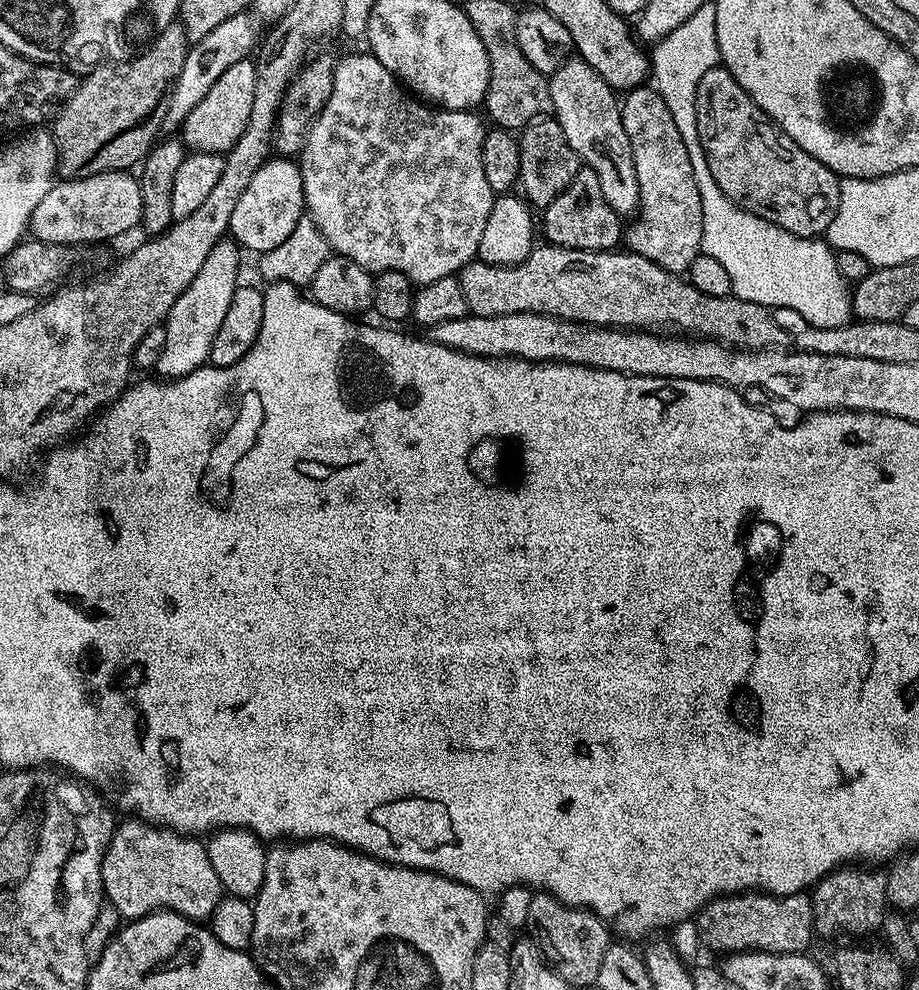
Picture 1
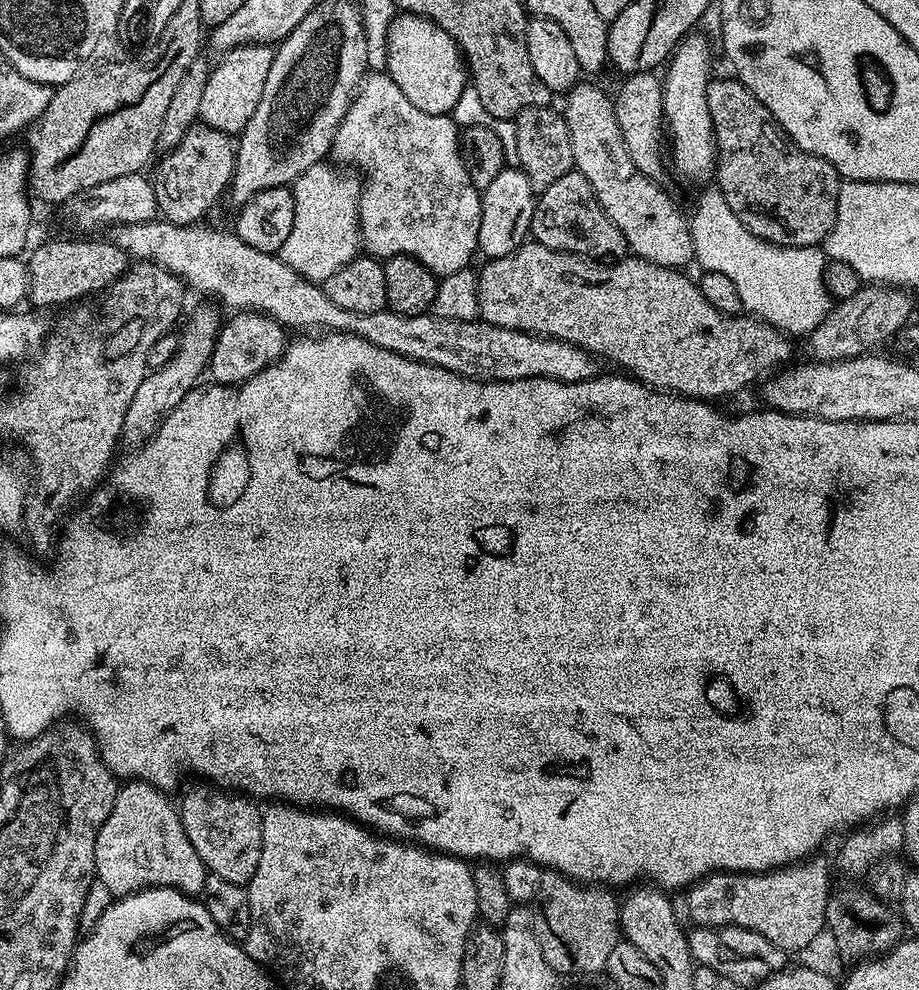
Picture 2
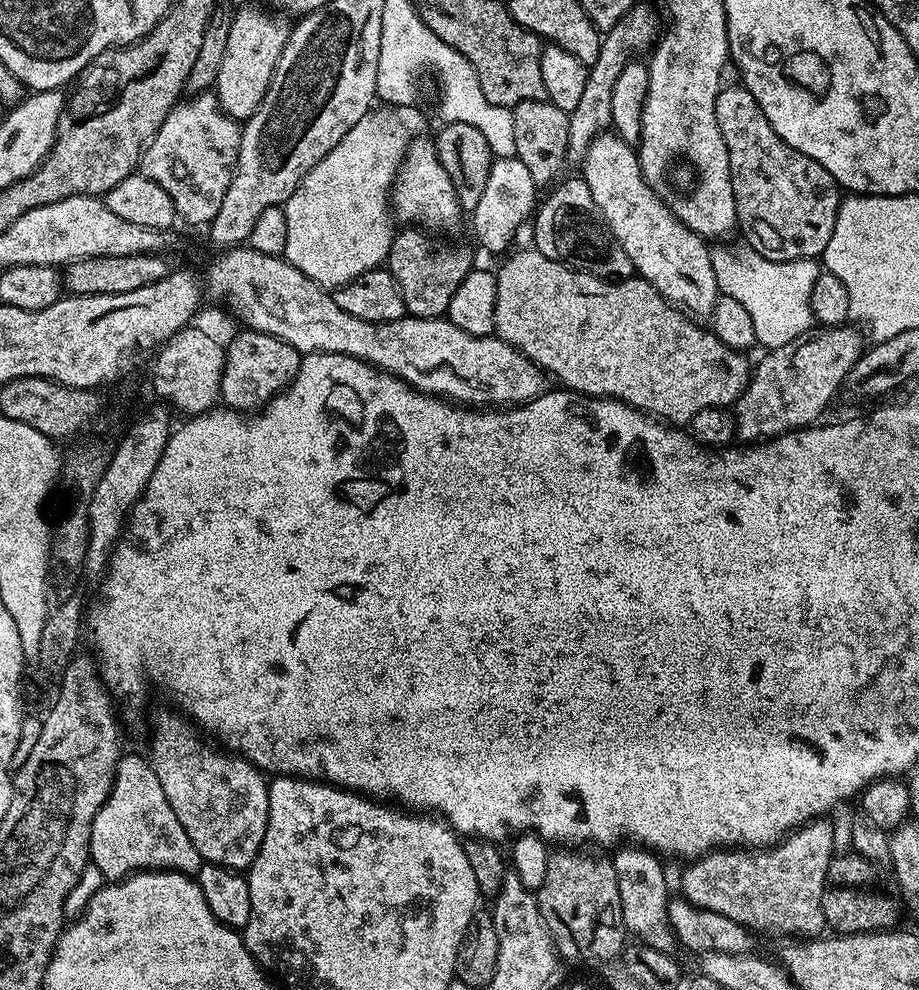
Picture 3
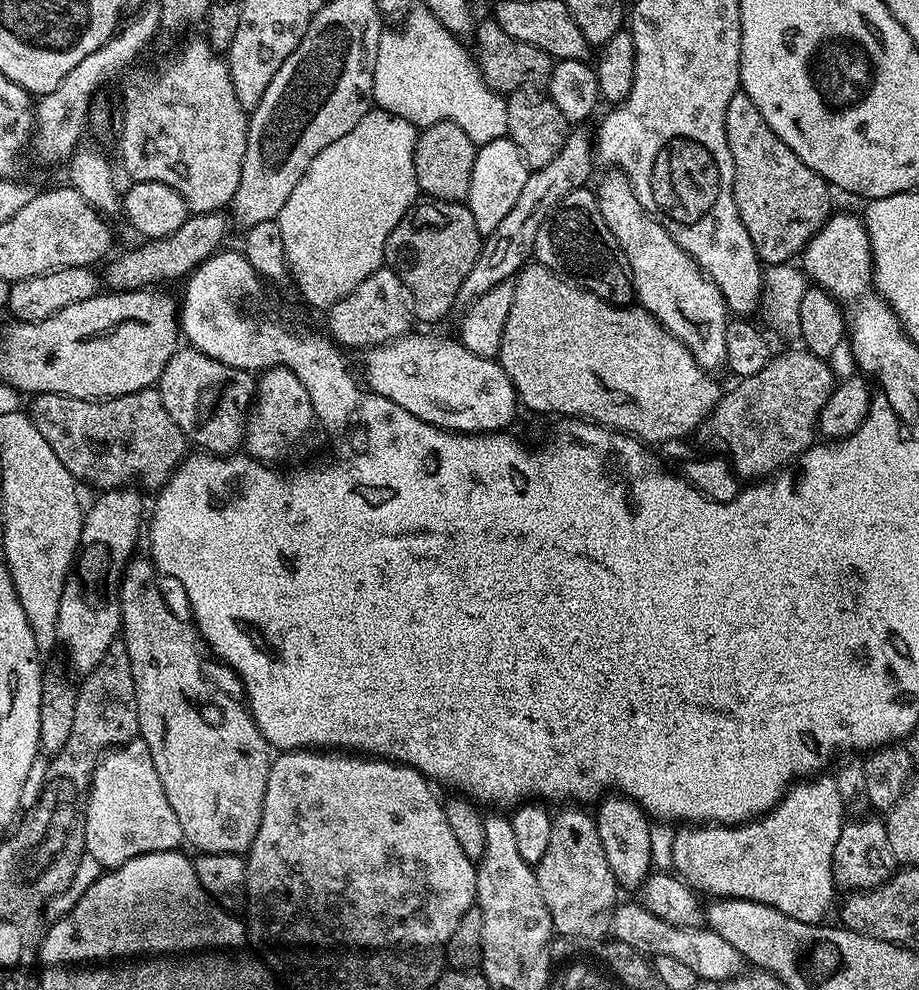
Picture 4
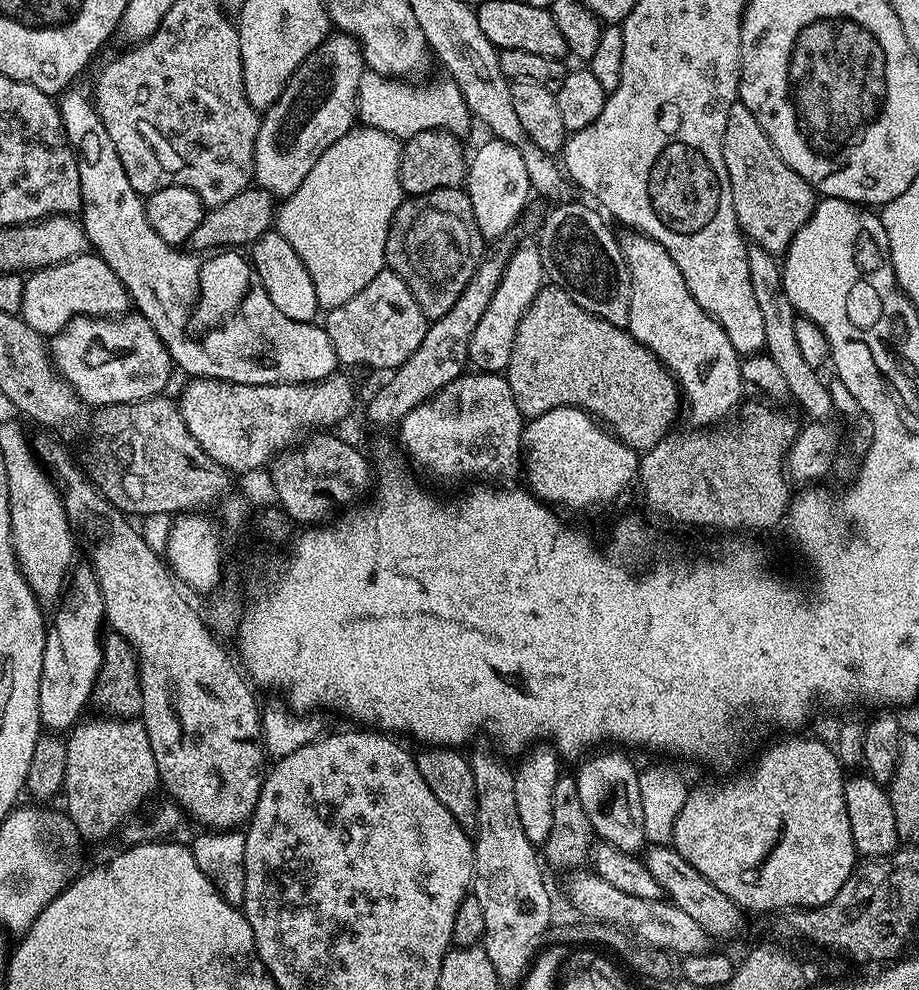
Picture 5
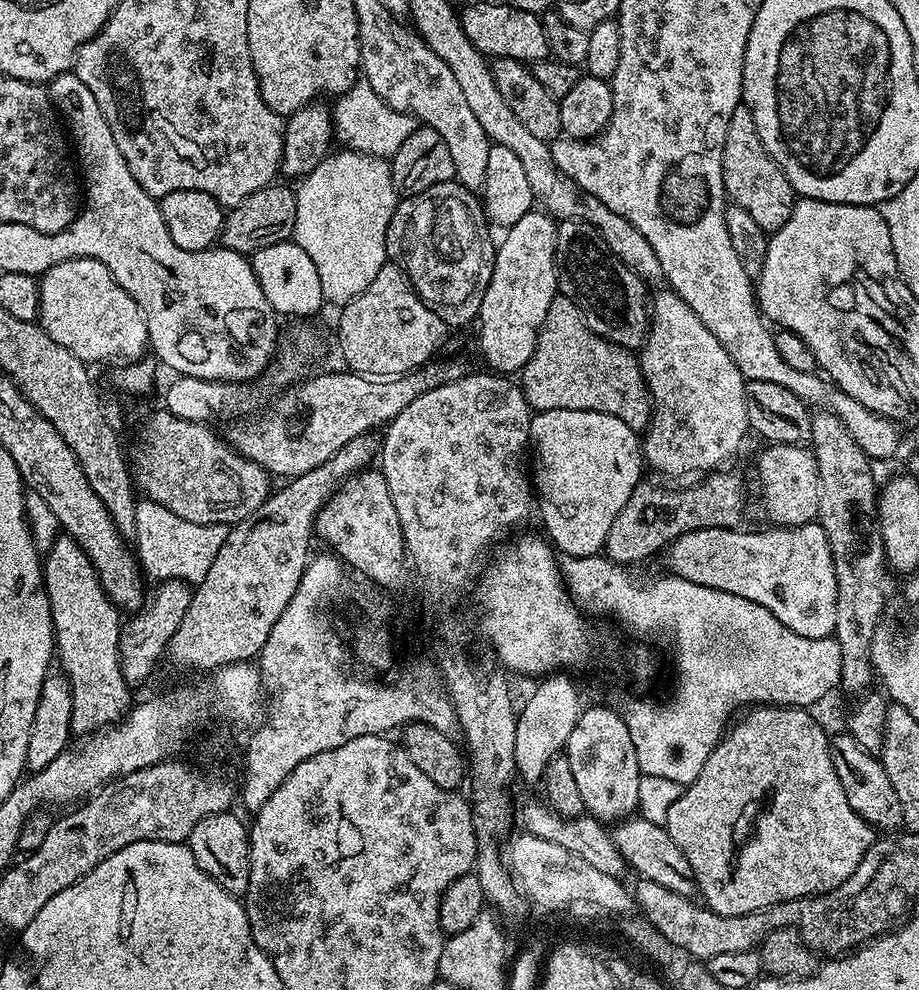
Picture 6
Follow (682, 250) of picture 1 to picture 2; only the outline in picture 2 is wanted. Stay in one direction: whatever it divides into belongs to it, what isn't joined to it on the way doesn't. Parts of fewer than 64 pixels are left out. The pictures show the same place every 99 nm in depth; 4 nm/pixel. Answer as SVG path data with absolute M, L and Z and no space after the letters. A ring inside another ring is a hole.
M655 71L634 72L623 77L624 85L620 93L614 96L616 105L616 121L618 130L622 130L622 138L626 142L626 150L630 158L634 158L634 166L642 170L642 174L653 178L666 168L666 125L664 122L664 85Z

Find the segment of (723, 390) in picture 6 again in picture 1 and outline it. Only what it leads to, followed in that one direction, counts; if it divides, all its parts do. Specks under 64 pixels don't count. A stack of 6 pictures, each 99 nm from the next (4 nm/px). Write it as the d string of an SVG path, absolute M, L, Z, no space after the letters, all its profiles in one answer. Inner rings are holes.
M579 58L565 60L558 71L551 73L548 85L554 118L562 126L562 134L566 134L566 142L570 142L581 161L598 174L598 186L602 186L606 202L610 202L615 212L635 213L640 206L640 187L632 161L630 138L626 138L622 126L621 101L617 93Z

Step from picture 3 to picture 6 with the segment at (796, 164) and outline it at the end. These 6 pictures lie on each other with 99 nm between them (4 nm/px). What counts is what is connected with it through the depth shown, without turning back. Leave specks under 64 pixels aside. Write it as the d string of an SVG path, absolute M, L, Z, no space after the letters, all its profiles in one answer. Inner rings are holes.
M742 102L734 114L730 114L730 126L726 130L722 154L722 174L727 199L748 211L764 232L771 234L786 226L792 208L796 205L797 194L778 162L774 162L769 152L764 150L762 138L754 126L754 114L750 114Z

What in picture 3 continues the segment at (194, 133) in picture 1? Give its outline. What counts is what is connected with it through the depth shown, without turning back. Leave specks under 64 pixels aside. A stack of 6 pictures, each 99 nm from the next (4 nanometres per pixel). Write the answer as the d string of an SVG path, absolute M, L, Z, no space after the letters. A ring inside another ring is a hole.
M260 8L235 9L230 38L226 38L226 58L222 58L222 66L218 66L218 78L214 85L216 101L222 111L237 122L249 120L258 110L270 86L279 56L287 44L289 21L283 15L268 12L263 12Z

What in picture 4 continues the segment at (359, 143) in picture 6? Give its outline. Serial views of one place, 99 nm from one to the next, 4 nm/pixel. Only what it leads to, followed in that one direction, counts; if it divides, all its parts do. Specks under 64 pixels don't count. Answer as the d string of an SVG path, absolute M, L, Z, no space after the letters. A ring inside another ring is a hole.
M416 2L413 8L410 8L403 13L404 25L397 32L385 31L380 40L373 74L372 98L375 107L398 118L406 118L406 122L415 124L420 130L429 128L431 124L449 120L462 126L462 130L466 130L470 140L477 146L505 139L509 128L507 99L489 88L479 72L479 67L470 59L469 51L467 54L457 43L457 37L444 28L430 9L421 2Z

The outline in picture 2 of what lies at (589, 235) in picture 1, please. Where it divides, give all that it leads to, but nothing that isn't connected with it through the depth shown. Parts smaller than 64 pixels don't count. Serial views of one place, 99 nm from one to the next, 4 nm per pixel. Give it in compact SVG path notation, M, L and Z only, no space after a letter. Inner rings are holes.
M575 170L562 174L558 182L546 186L546 190L539 193L530 236L535 243L555 252L573 252L576 256L599 261L620 258L629 251L622 230L618 230L618 226L610 222L590 182L586 182L583 174Z

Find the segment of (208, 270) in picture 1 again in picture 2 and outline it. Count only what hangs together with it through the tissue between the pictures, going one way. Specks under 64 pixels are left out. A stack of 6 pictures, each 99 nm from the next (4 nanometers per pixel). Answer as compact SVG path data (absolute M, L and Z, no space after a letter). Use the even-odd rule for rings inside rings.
M196 308L189 314L188 321L186 316L184 329L178 332L178 343L170 362L161 368L151 369L144 377L142 386L138 386L134 402L130 402L130 410L126 410L122 437L125 445L144 445L159 430L161 422L176 409L178 402L182 402L182 398L186 398L186 394L197 387L196 379L208 372L208 363L212 361L216 335L219 334L222 323L221 309L216 308Z

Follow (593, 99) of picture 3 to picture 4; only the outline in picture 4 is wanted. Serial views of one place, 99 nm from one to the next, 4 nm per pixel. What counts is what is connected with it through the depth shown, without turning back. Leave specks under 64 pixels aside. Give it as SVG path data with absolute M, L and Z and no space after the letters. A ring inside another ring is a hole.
M576 126L569 131L562 150L546 166L533 168L529 171L526 182L522 185L522 194L518 194L518 202L506 218L490 235L483 237L480 245L480 253L471 268L470 274L466 274L466 282L456 295L461 305L467 306L476 300L486 290L490 290L499 284L509 283L519 273L536 250L536 239L542 222L546 222L553 210L566 198L566 194L574 194L574 190L585 187L592 176L592 160L594 164L594 132L588 126Z

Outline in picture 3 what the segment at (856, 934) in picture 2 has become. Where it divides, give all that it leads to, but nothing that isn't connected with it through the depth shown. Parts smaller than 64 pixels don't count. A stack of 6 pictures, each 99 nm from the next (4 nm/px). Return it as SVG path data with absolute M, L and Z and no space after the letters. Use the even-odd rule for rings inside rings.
M857 854L833 855L824 883L822 910L825 921L831 927L833 924L837 933L878 932L892 930L899 925L896 923L900 920L901 897L893 881L883 874L885 873L866 857Z

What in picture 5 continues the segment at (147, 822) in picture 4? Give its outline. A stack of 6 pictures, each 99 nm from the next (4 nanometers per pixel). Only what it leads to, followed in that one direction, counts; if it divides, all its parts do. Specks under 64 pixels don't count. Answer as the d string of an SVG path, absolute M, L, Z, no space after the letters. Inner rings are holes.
M81 719L67 737L62 796L68 799L66 811L79 835L88 840L104 840L116 827L117 831L145 801L152 798L147 796L154 795L156 788L158 792L161 787L160 775L143 719L88 719Z

